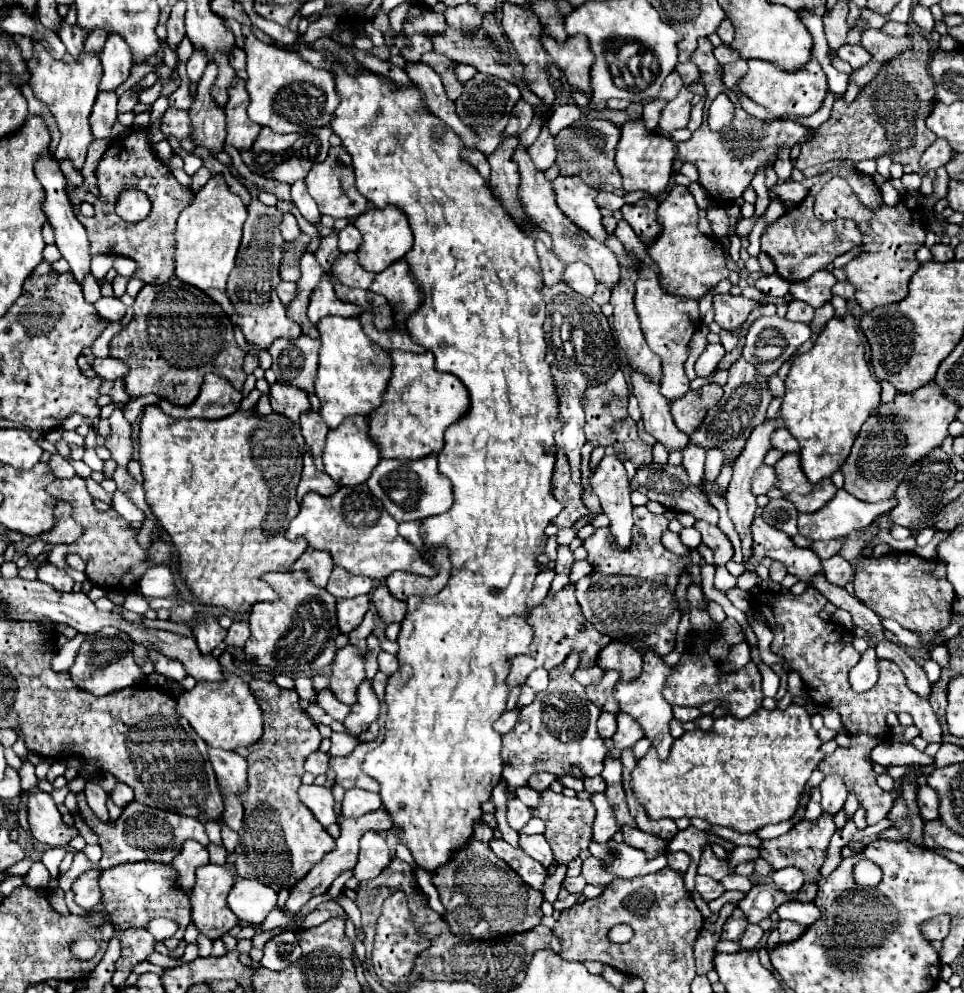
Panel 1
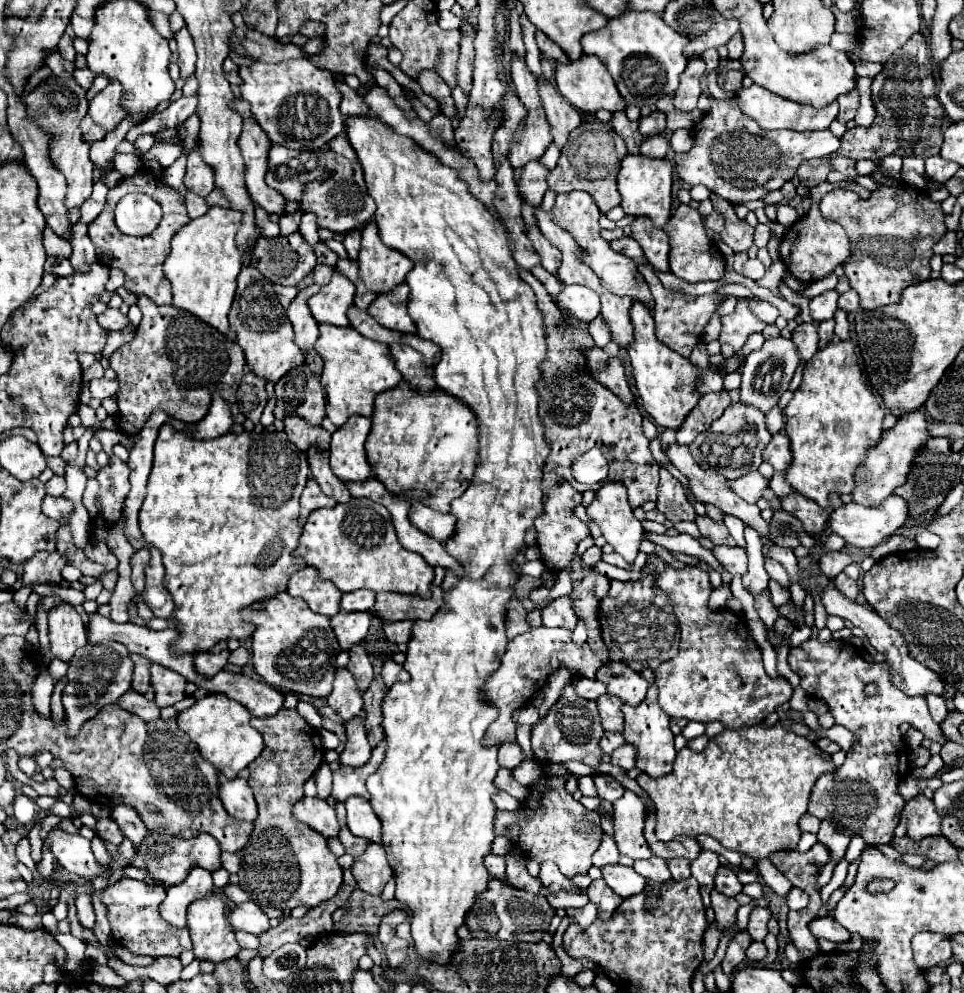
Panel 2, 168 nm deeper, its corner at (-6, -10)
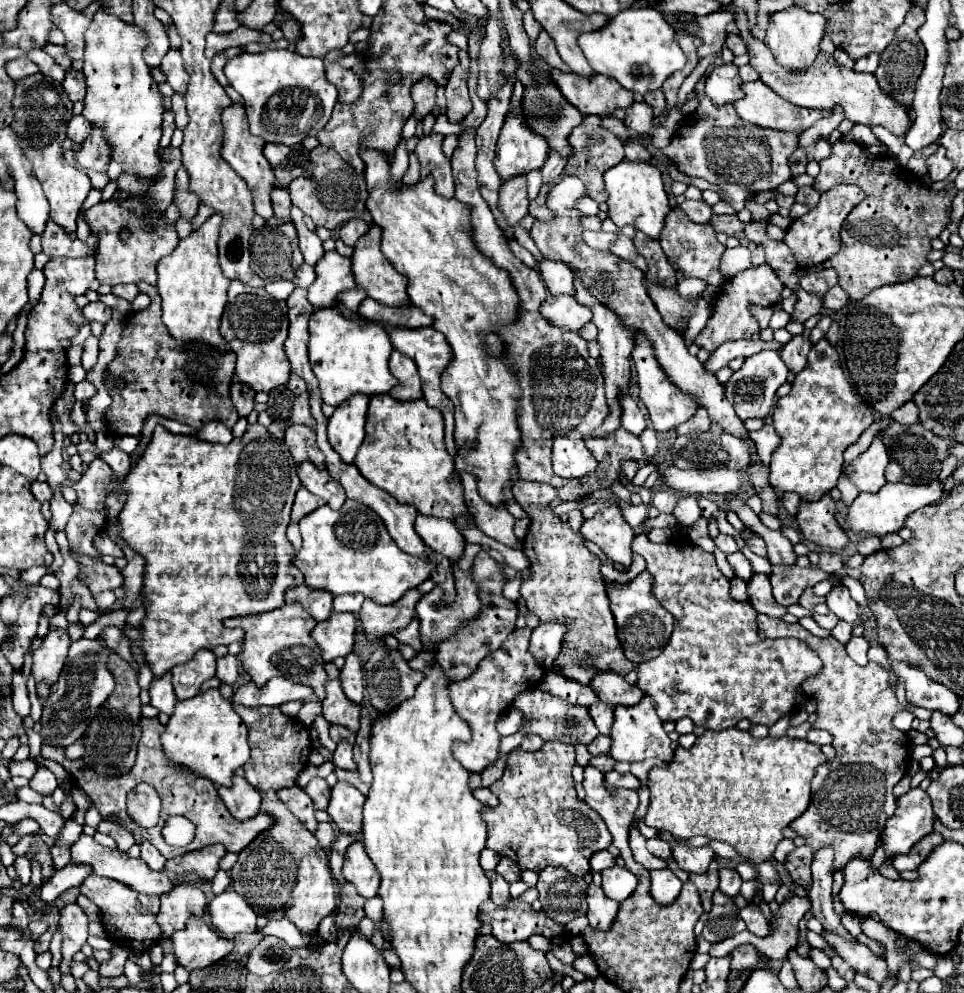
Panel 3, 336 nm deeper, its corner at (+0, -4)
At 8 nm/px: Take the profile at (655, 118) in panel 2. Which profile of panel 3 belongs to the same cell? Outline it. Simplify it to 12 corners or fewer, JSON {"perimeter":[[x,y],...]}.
{"perimeter":[[632,103],[624,123],[634,135],[648,135],[654,121],[652,107]]}

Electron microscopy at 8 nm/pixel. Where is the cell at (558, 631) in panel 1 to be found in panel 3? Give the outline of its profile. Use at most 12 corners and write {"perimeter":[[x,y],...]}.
{"perimeter":[[532,629],[452,683],[472,739],[452,755],[472,773],[498,759],[498,717],[536,685]]}

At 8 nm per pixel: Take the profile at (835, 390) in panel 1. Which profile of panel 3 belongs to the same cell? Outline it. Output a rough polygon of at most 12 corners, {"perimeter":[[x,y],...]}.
{"perimeter":[[836,349],[778,399],[770,485],[818,501],[872,425]]}

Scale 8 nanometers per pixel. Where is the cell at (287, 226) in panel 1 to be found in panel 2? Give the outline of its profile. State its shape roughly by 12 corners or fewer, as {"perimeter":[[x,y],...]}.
{"perimeter":[[300,211],[280,217],[280,235],[288,237],[298,231]]}

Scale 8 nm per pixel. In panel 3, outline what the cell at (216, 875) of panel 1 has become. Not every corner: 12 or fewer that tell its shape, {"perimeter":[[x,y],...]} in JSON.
{"perimeter":[[204,919],[172,935],[178,965],[208,967],[232,951]]}

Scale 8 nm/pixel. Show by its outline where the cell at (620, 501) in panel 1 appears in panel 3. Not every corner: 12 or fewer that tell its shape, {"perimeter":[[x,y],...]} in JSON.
{"perimeter":[[618,507],[586,519],[580,533],[622,573],[632,563],[632,527]]}

